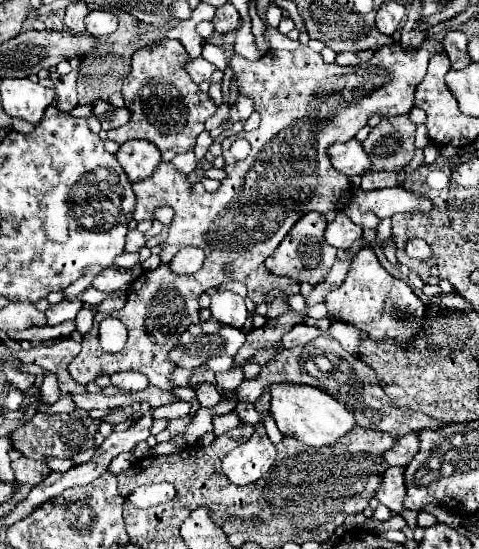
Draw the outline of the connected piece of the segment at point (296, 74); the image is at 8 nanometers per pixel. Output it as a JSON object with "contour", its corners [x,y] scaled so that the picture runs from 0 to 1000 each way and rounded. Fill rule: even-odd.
{"contour":[[[887,75],[887,82],[879,86],[879,93],[837,93],[837,89],[833,89],[833,78],[825,78],[820,86],[795,86],[791,93],[779,97],[779,104],[775,104],[770,111],[762,111],[762,115],[754,115],[754,118],[745,118],[745,122],[708,122],[708,118],[695,118],[695,115],[678,115],[678,111],[670,107],[670,100],[658,97],[658,93],[649,93],[641,82],[628,82],[620,93],[564,91],[553,104],[545,104],[545,107],[537,107],[537,111],[516,111],[516,107],[495,104],[495,100],[482,104],[482,115],[478,115],[478,118],[482,118],[482,126],[491,129],[491,137],[495,137],[495,144],[499,144],[499,166],[503,166],[507,173],[516,173],[516,177],[528,180],[532,199],[545,206],[545,228],[541,228],[541,235],[532,235],[532,239],[505,239],[493,246],[474,250],[463,257],[463,284],[470,288],[470,311],[474,311],[474,322],[466,326],[461,341],[457,341],[449,352],[428,352],[420,362],[399,362],[403,337],[395,333],[390,319],[382,319],[378,311],[370,311],[357,297],[336,297],[336,301],[328,304],[328,311],[319,311],[315,322],[278,333],[278,348],[282,348],[282,355],[286,355],[286,377],[282,377],[282,395],[278,395],[278,399],[286,399],[286,403],[299,403],[299,399],[324,399],[324,388],[319,388],[319,384],[324,384],[328,377],[344,377],[344,373],[349,373],[349,377],[361,377],[365,383],[361,403],[357,403],[357,410],[353,410],[353,428],[349,428],[349,435],[336,443],[336,450],[340,450],[340,454],[336,454],[336,483],[332,483],[319,497],[303,497],[303,501],[286,505],[286,508],[278,512],[278,519],[265,526],[265,556],[261,556],[253,566],[236,566],[236,570],[232,570],[236,577],[253,581],[253,585],[265,592],[269,617],[265,617],[261,632],[257,632],[248,643],[223,643],[223,639],[211,639],[211,632],[207,632],[207,617],[203,617],[207,610],[194,610],[194,607],[203,603],[203,592],[207,592],[223,574],[219,574],[219,570],[203,570],[203,574],[198,574],[198,596],[194,596],[194,603],[182,607],[182,610],[173,614],[173,639],[165,643],[165,650],[157,650],[157,654],[144,661],[144,679],[148,679],[148,687],[152,687],[161,698],[182,701],[182,698],[194,698],[207,683],[236,683],[236,679],[248,679],[248,676],[290,676],[290,679],[299,679],[299,683],[311,687],[311,698],[315,698],[315,701],[324,701],[324,705],[332,705],[332,709],[344,709],[344,712],[357,712],[361,701],[353,698],[353,679],[365,672],[365,665],[349,654],[349,643],[370,628],[374,610],[378,610],[382,603],[390,603],[395,592],[403,592],[403,588],[415,585],[415,541],[420,541],[428,530],[436,530],[441,523],[453,523],[453,519],[470,515],[474,508],[491,508],[491,512],[511,515],[520,545],[528,545],[537,556],[553,552],[553,537],[557,537],[562,530],[570,530],[570,526],[595,534],[595,537],[616,537],[616,534],[624,534],[624,515],[620,515],[620,512],[612,512],[612,508],[587,508],[587,505],[562,497],[562,494],[553,490],[549,472],[562,468],[562,464],[582,450],[582,443],[587,443],[591,432],[603,424],[603,417],[608,417],[608,413],[612,413],[612,410],[616,410],[637,388],[645,388],[645,384],[662,384],[662,388],[674,388],[674,392],[678,392],[678,388],[687,388],[687,384],[712,384],[712,381],[733,366],[733,333],[729,333],[729,322],[695,308],[691,293],[683,290],[683,268],[687,268],[691,260],[699,260],[699,257],[733,257],[733,253],[745,246],[745,239],[758,235],[758,231],[766,228],[766,220],[770,220],[775,209],[825,213],[825,209],[846,209],[846,206],[858,202],[858,195],[862,195],[862,169],[866,169],[866,158],[883,148],[883,140],[887,140],[887,133],[891,133],[896,107],[900,107],[900,100],[908,97],[908,89],[916,89],[916,86],[900,86],[896,78],[900,78],[900,75]],[[495,251],[516,253],[516,257],[524,260],[524,279],[520,279],[516,290],[507,290],[507,293],[495,293],[495,290],[484,288],[478,281],[478,268],[482,268],[482,262]],[[382,450],[420,450],[420,454],[428,457],[428,479],[424,479],[424,486],[420,486],[411,497],[399,497],[399,501],[353,497],[353,486],[349,486],[349,483],[357,479],[361,464],[370,464],[370,457],[382,454]]]}

